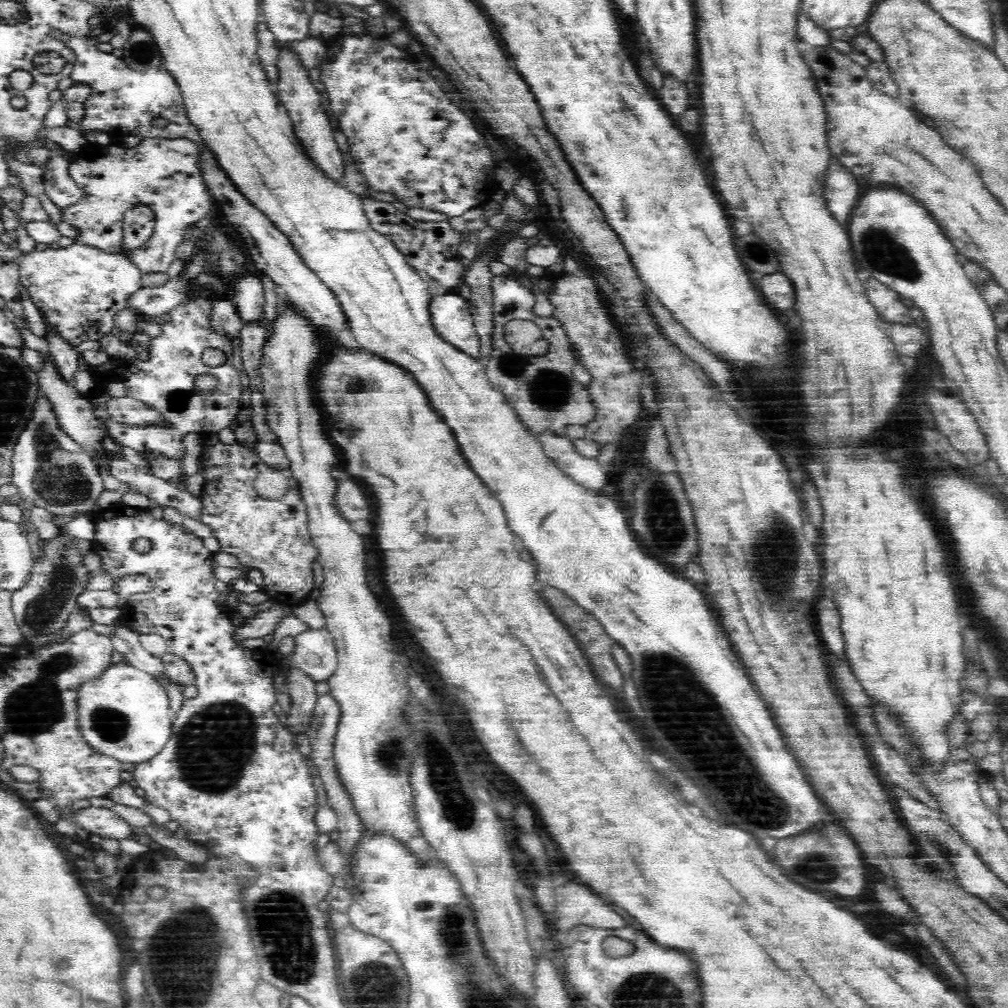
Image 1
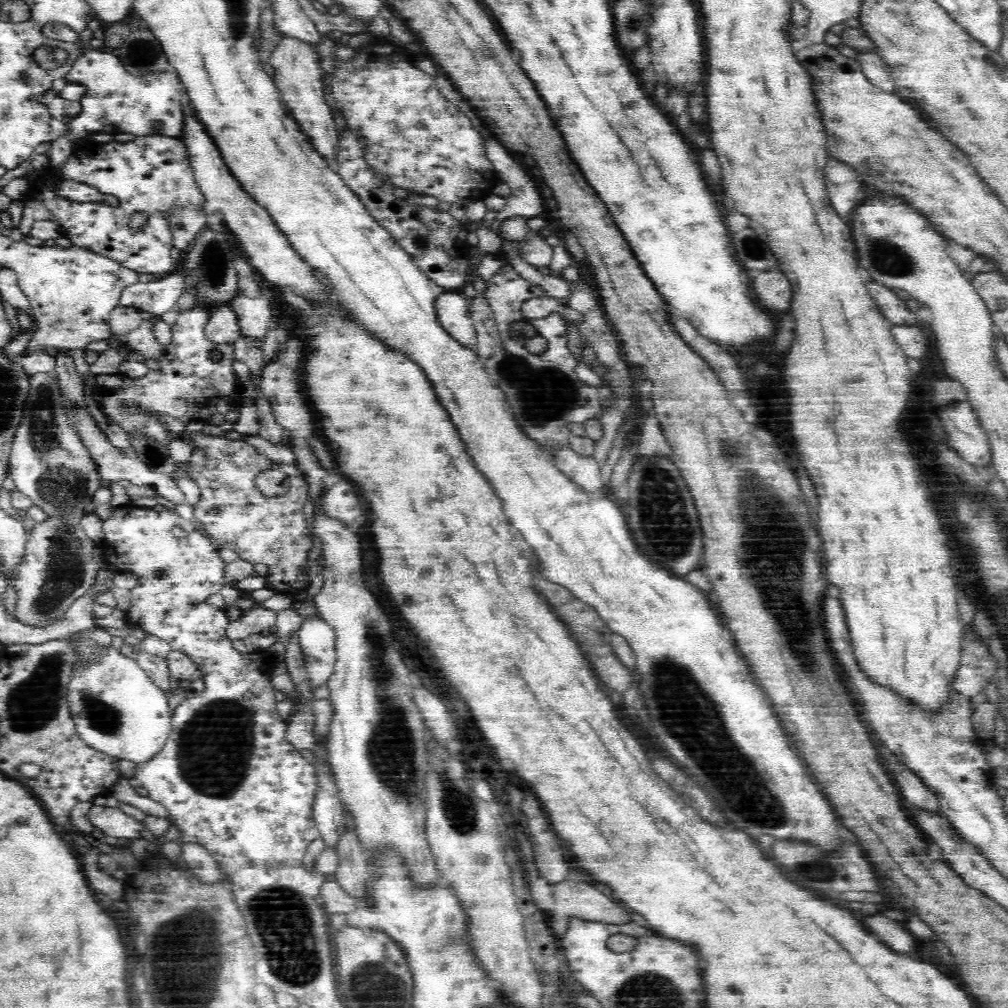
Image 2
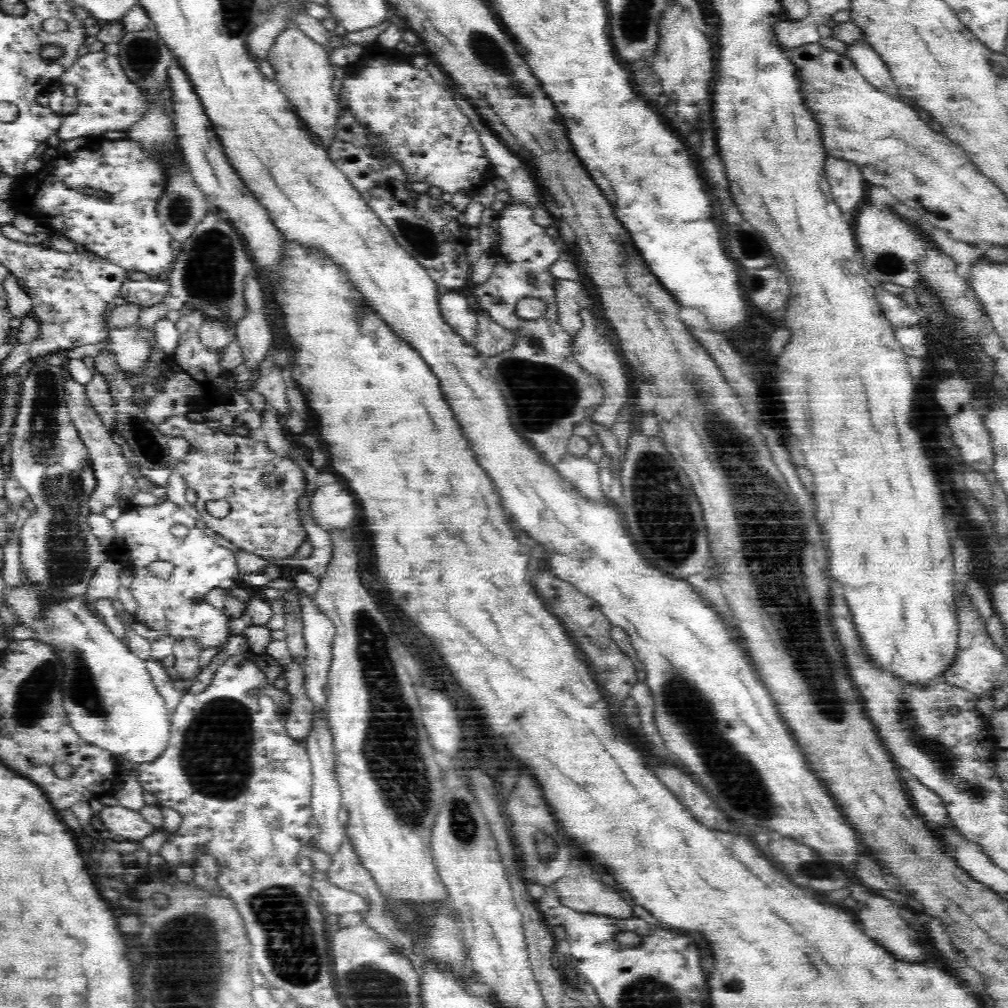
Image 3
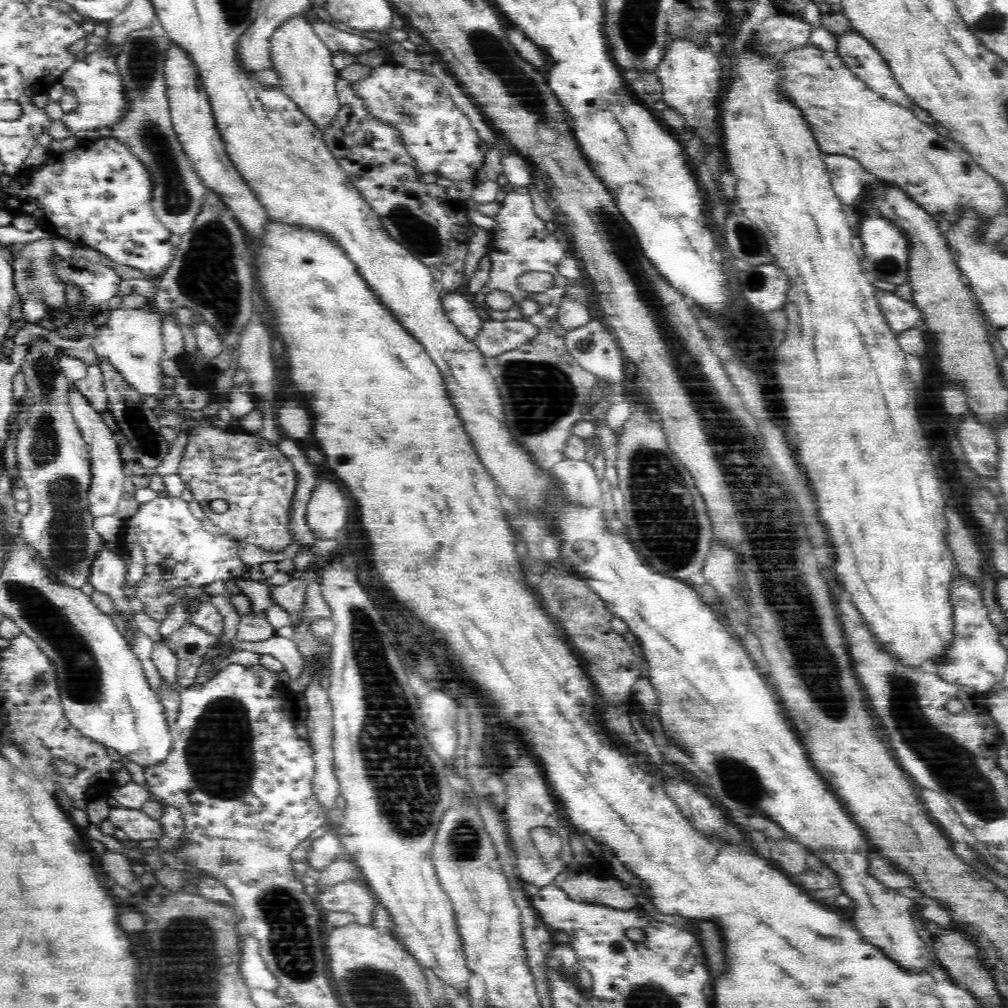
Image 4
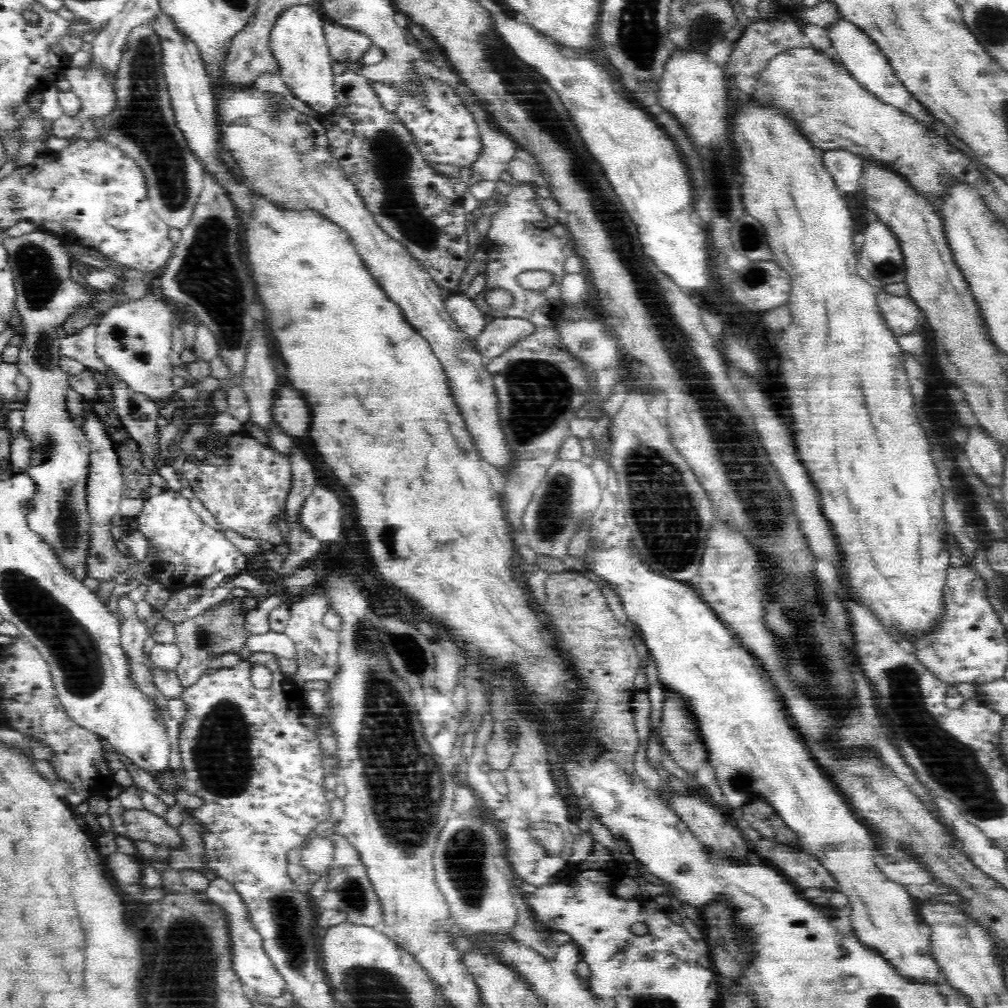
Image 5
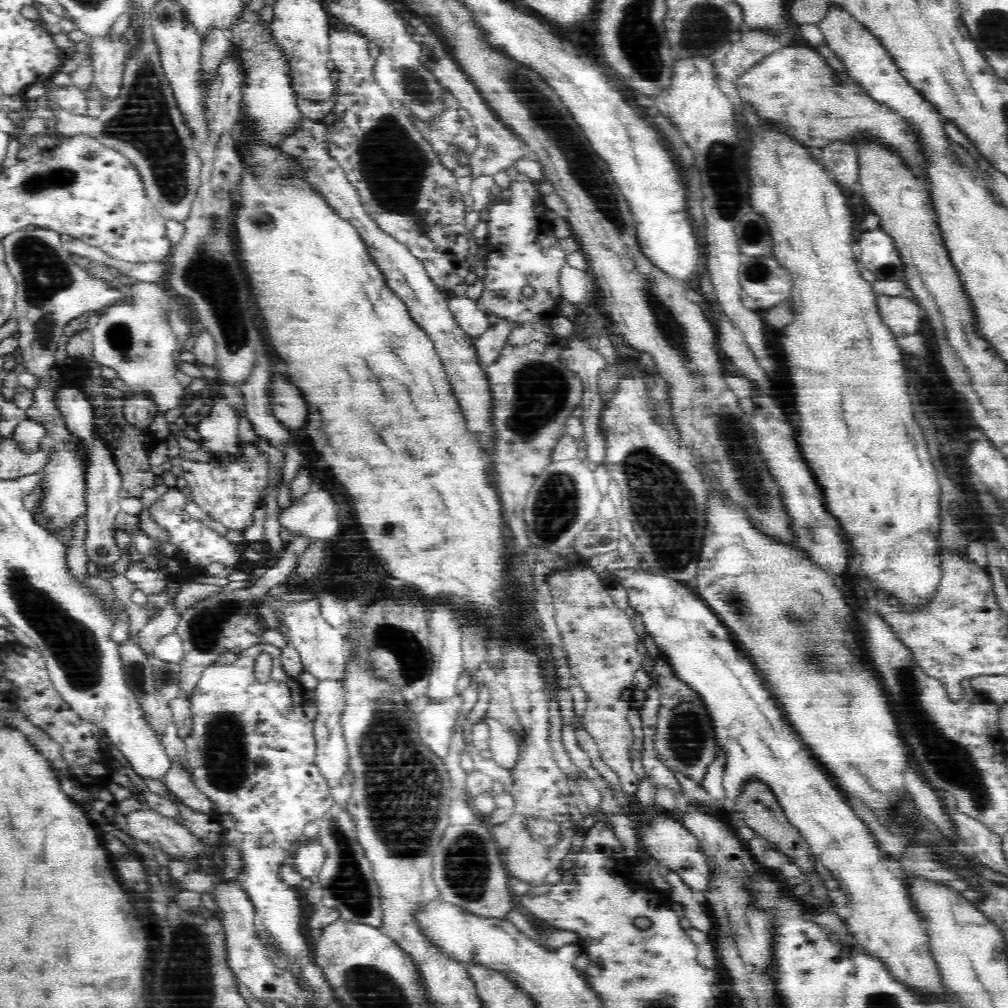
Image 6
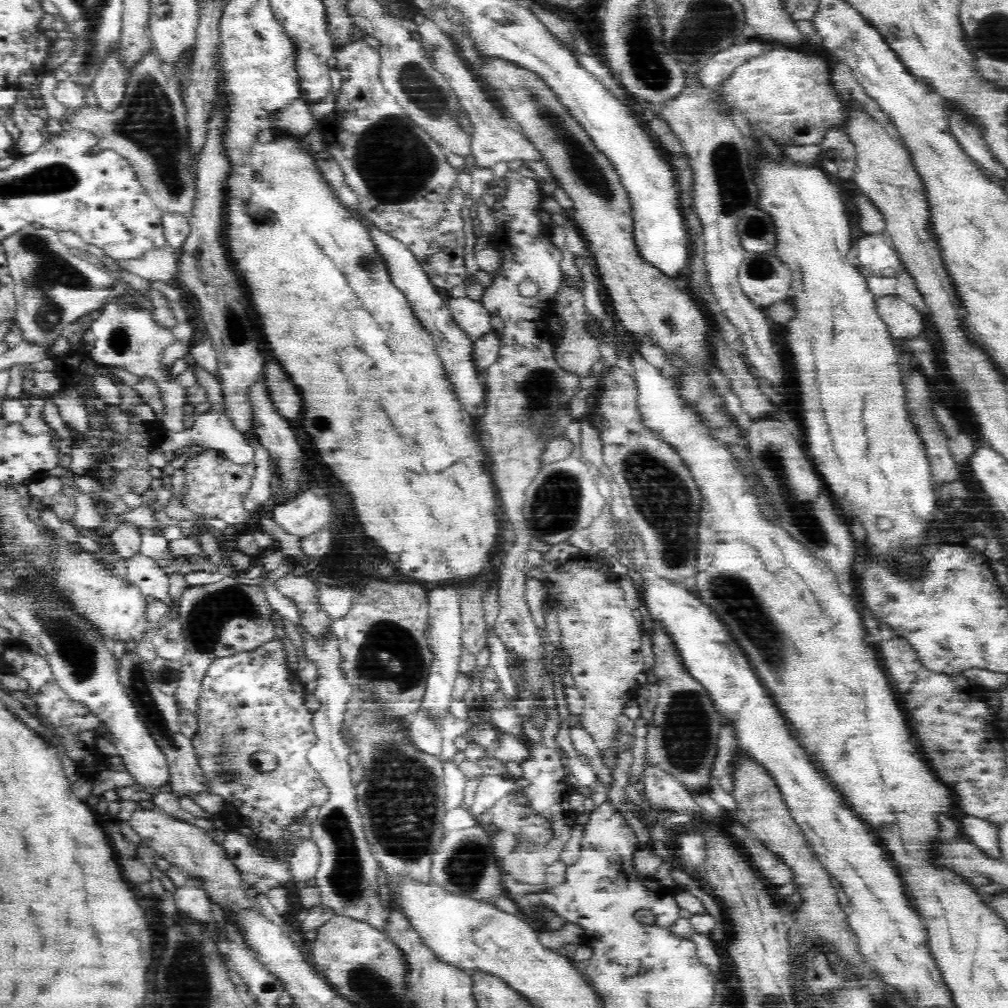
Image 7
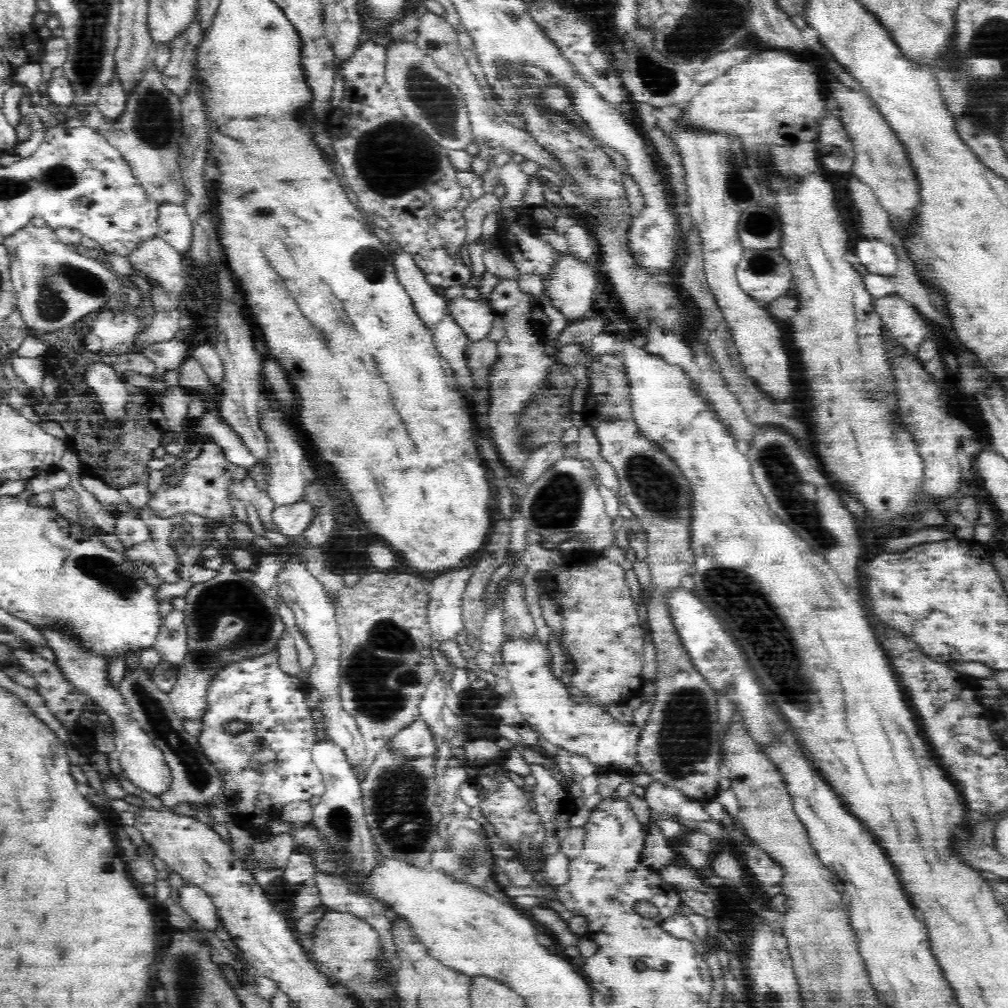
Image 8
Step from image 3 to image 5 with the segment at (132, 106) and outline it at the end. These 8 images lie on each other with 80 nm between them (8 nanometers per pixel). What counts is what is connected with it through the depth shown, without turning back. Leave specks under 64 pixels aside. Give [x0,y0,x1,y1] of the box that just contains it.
[64,64,116,119]

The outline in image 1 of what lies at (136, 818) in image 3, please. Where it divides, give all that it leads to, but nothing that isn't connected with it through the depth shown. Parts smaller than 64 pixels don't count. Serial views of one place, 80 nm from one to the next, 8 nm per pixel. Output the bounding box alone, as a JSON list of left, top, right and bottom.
[72,806,140,838]

